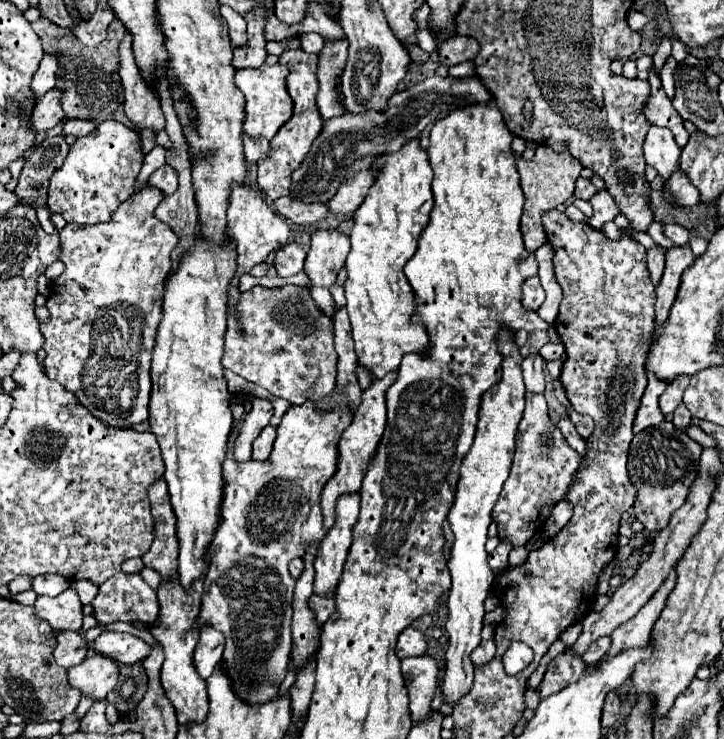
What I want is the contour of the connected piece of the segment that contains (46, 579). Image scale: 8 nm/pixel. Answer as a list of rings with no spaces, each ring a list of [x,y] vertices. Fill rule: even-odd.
[[[38,575],[32,579],[32,591],[38,595],[50,595],[56,597],[64,589],[68,589],[70,583],[68,579],[62,579],[62,575]]]

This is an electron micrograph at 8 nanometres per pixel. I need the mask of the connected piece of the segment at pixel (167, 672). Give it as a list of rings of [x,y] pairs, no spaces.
[[[174,575],[170,583],[162,583],[158,589],[158,603],[160,603],[160,615],[156,623],[150,627],[150,633],[160,641],[164,649],[164,665],[160,673],[162,687],[166,691],[166,697],[176,709],[178,723],[196,721],[202,723],[208,713],[208,693],[206,693],[206,681],[194,671],[194,647],[198,645],[200,629],[198,629],[198,615],[200,615],[200,603],[204,593],[204,579],[200,577],[188,591],[184,591],[178,583],[178,577]]]

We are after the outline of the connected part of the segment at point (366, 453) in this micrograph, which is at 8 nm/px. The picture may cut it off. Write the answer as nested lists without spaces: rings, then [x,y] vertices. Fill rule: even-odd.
[[[398,371],[384,375],[382,379],[374,379],[372,375],[372,383],[368,389],[362,391],[362,401],[354,413],[354,419],[350,423],[350,427],[346,427],[346,431],[342,433],[342,439],[338,443],[338,467],[336,473],[328,479],[328,483],[324,485],[322,491],[322,513],[324,513],[324,527],[330,529],[334,525],[334,503],[342,493],[352,493],[360,489],[362,477],[366,473],[368,467],[368,459],[374,455],[378,441],[384,433],[386,427],[386,389],[394,383],[394,379],[398,377]]]

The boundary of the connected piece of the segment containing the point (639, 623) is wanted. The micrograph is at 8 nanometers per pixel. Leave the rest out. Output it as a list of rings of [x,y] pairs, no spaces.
[[[674,571],[672,575],[666,577],[666,581],[662,583],[662,587],[654,593],[654,597],[646,603],[646,607],[642,607],[642,611],[638,611],[638,615],[630,621],[626,621],[622,627],[618,627],[618,631],[614,631],[610,637],[612,637],[612,647],[608,651],[604,659],[616,655],[618,651],[624,651],[624,649],[630,649],[630,647],[644,647],[650,639],[650,633],[652,633],[652,627],[654,623],[658,621],[662,609],[666,607],[666,599],[670,595],[670,591],[674,589]]]

